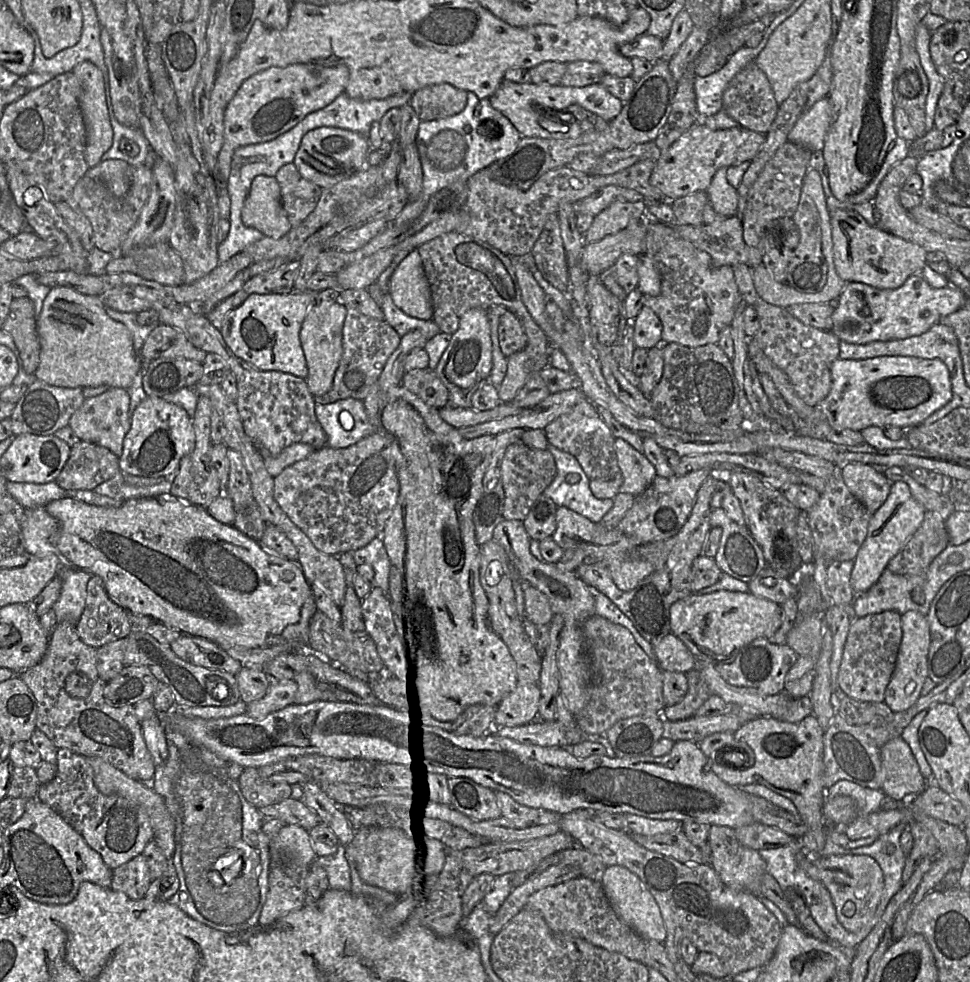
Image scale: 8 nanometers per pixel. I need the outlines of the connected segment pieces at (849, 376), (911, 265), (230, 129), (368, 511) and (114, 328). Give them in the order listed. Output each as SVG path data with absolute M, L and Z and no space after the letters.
M881 356L865 360L852 360L852 359L837 359L831 365L831 390L829 394L824 398L824 400L816 405L821 413L825 416L826 420L836 430L851 429L854 431L861 432L869 426L897 426L903 430L911 429L913 427L923 424L923 421L929 417L936 410L940 409L946 405L952 398L952 386L951 386L951 377L949 370L945 363L939 359L923 359L918 357L910 356Z
M834 208L830 210L830 215L833 267L846 282L860 282L879 289L897 288L928 265L925 249L877 226L871 226L856 211Z
M299 63L299 64L293 64L286 67L270 67L264 71L261 71L250 78L246 79L242 85L239 87L237 92L235 93L234 97L230 100L228 103L225 113L224 113L224 141L222 148L217 156L217 162L218 162L218 170L220 173L220 182L225 183L227 187L227 182L229 179L229 175L231 172L231 165L232 165L232 158L235 150L239 148L240 146L245 146L249 144L258 144L263 143L266 141L270 141L277 136L283 134L284 132L288 131L292 127L294 127L296 124L298 124L307 114L322 109L328 104L330 104L334 99L336 99L339 95L344 93L345 88L347 86L347 83L349 81L350 72L347 66L339 65L334 67L325 67L317 64L311 64L311 63Z
M380 426L376 432L347 448L333 449L325 446L285 468L273 478L274 499L319 551L332 556L352 553L381 536L399 495L398 470L401 458L399 442Z
M67 287L51 288L37 318L37 334L41 352L34 375L47 384L67 388L106 385L127 389L140 370L141 360L130 332L107 314L105 305L96 296Z

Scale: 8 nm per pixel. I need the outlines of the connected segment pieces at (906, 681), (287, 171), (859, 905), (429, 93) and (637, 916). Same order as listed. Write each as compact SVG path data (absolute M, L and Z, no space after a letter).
M908 611L901 615L903 637L899 648L896 666L891 681L885 691L884 703L894 713L914 706L922 696L923 685L928 678L928 653L931 632L926 617L918 611Z
M293 163L283 165L275 175L281 190L281 203L292 228L301 224L315 209L323 188L305 179Z
M821 855L810 863L805 871L809 877L821 882L827 888L837 918L847 931L859 931L874 916L884 891L884 873L871 856Z
M448 83L435 84L414 92L409 104L421 121L434 121L463 111L468 93Z
M608 866L604 872L601 886L618 917L645 940L664 943L666 928L660 908L653 895L644 887L640 879L625 867Z

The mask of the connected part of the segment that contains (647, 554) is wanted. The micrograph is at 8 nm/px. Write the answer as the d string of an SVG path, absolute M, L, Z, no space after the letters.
M720 474L711 475L703 482L697 492L694 506L687 521L674 537L664 541L638 545L629 554L629 558L632 560L647 561L654 566L654 571L633 590L627 592L622 591L616 586L613 580L613 573L620 566L620 561L601 561L595 564L581 564L575 572L576 576L578 576L585 584L606 595L631 620L637 631L652 645L671 634L671 606L678 600L687 598L696 593L691 589L691 566L694 559L701 555L703 543L707 538L709 531L712 529L710 525L710 501L712 495L720 489L721 484L727 484L727 482L724 482L724 479L720 478Z

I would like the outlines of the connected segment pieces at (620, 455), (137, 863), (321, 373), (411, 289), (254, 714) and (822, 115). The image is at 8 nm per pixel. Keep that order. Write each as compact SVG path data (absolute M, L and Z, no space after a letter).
M615 439L615 452L622 472L623 483L620 492L634 497L643 493L657 476L655 467L648 459L626 441Z
M138 855L112 870L110 888L123 892L133 900L140 900L145 898L151 882L146 859L143 855Z
M315 303L303 320L299 337L308 368L308 375L304 380L314 396L323 395L332 387L342 356L342 331L346 314L347 308L341 303Z
M417 249L410 251L397 265L389 278L388 291L393 303L408 316L421 320L433 317L431 289Z
M270 679L265 694L248 704L245 714L251 718L262 718L278 711L294 702L296 691L295 680L274 681Z
M829 97L817 101L799 120L788 135L788 141L813 152L821 151L831 121Z

